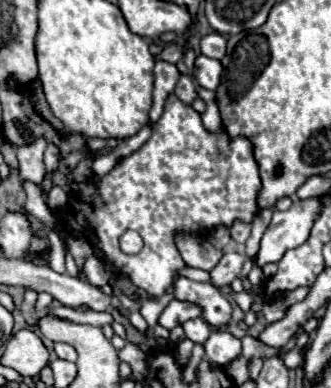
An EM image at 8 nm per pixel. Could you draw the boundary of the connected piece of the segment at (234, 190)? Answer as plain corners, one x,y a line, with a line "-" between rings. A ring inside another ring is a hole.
171,94
165,102
163,116
153,126
151,138
127,160
121,160
107,176
103,176
103,182
95,194
95,200
91,204
81,202
79,198
69,200
69,204
63,208
63,216
67,220
67,226
71,230
83,232
85,228
91,228
97,242
97,248
101,250
105,262
111,266
117,274
127,274
131,282
139,288
143,288
149,296
159,298
167,286
175,284
175,298
181,302
191,302
201,308
201,318
211,324
213,328
223,328
231,324
231,304
227,298
211,284
199,284
185,276
179,280
173,280
173,274
181,268
185,268
185,262
179,256
179,250
175,246
175,232
193,232
197,236
205,236
209,230
213,230
217,224
231,226
233,220
245,220
251,222
257,214
257,192
261,188
257,162
253,158
253,146
247,138
235,138
229,140
225,130
211,134
201,124
201,114
197,114
191,106
183,104
175,94
-
125,230
137,230
145,242
143,250
139,254
123,254
119,250
119,238

